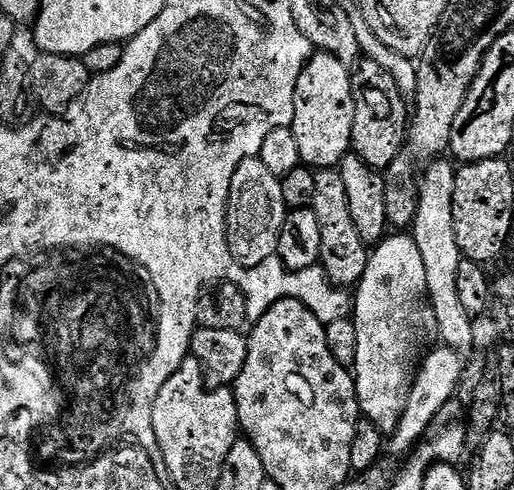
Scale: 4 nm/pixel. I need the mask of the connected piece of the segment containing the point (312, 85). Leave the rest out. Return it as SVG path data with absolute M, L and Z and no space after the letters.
M316 51L297 78L295 117L292 134L297 138L299 159L311 170L338 169L352 151L351 135L355 121L355 89L351 86L352 73L328 52Z

